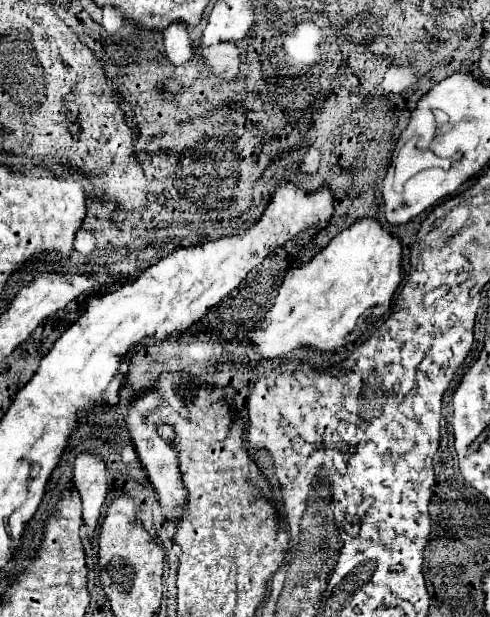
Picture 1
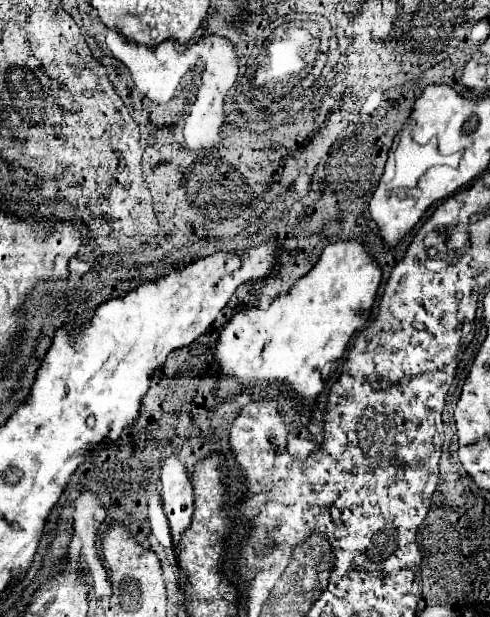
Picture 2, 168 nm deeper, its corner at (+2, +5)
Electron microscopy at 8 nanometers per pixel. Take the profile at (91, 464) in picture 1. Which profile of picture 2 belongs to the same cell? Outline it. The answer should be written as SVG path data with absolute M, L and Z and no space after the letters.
M84 490L76 500L76 514L74 514L74 534L82 542L82 562L92 576L94 596L98 600L112 596L112 586L108 582L108 574L102 566L96 542L98 534L106 526L106 512L94 492Z

